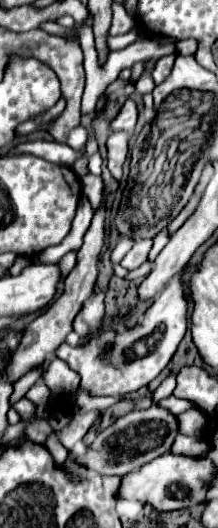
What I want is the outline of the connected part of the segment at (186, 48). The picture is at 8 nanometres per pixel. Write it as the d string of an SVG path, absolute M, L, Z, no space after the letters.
M184 39L184 41L176 43L178 55L194 55L196 49L198 49L198 41L194 41L194 39Z

